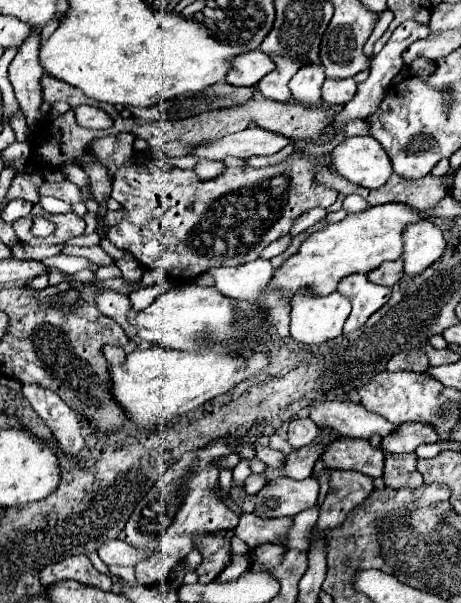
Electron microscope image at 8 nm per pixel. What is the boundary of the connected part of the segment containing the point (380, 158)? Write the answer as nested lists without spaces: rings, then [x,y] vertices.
[[[352,136],[332,150],[332,166],[352,184],[380,188],[392,174],[392,164],[384,148],[372,136]]]

